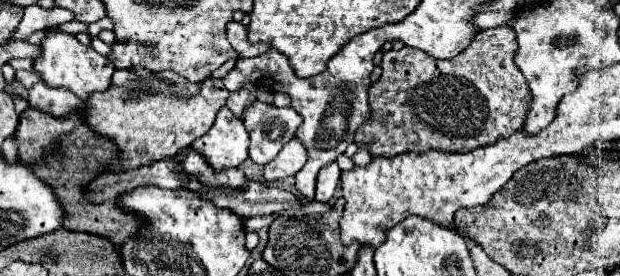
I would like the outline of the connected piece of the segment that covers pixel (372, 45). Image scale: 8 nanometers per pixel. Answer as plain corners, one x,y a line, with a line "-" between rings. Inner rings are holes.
382,27
358,35
356,39
352,39
352,43
348,43
348,47
344,47
344,51
340,51
340,55
334,55
328,61
324,73
308,79
296,77
292,67
288,67
288,59
284,59
284,55
272,49
252,59
238,59
236,67
222,79
228,91
240,91
246,83
258,83
270,87
272,91
290,95
292,109
296,109
302,115
302,125
300,131
296,131
296,139
300,139
308,149
308,161
296,173
296,189
302,193
306,201
314,201
318,171
324,165
336,161
336,157
346,151
346,147
354,141
356,129
368,117
368,87
370,73
374,67
372,57
380,51
380,47
386,41
388,39

